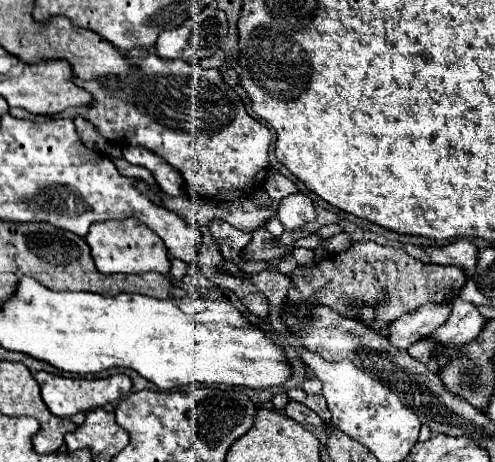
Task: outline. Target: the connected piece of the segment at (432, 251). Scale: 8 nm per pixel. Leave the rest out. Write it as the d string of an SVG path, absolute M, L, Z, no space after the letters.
M456 240L446 246L422 246L422 250L430 256L430 262L444 264L444 266L458 266L464 272L472 274L476 266L476 252L478 248L470 240Z

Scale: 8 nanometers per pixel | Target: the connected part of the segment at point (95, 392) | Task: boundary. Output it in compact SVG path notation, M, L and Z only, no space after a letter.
M42 370L34 378L40 384L42 398L44 398L46 406L60 418L68 418L68 416L72 416L80 410L94 410L94 408L100 408L102 404L108 404L108 402L118 402L120 398L124 398L132 390L132 380L126 374L114 374L114 376L108 376L108 378L72 380L72 378L56 376L56 374L50 374L50 372Z

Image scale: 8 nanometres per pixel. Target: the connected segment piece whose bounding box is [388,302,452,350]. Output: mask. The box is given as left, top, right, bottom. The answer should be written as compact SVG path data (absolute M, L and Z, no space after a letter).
M428 302L406 316L400 316L388 326L388 338L396 348L408 350L420 338L430 336L436 328L446 324L452 314L452 304Z

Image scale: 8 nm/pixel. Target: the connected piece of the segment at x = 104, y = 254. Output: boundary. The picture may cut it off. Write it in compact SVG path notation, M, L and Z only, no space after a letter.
M136 218L126 220L106 220L96 222L90 226L90 232L84 238L92 250L92 258L96 262L96 268L104 274L114 272L160 272L168 274L170 260L168 250L164 248L164 242L160 236L156 236L146 224L142 224Z

